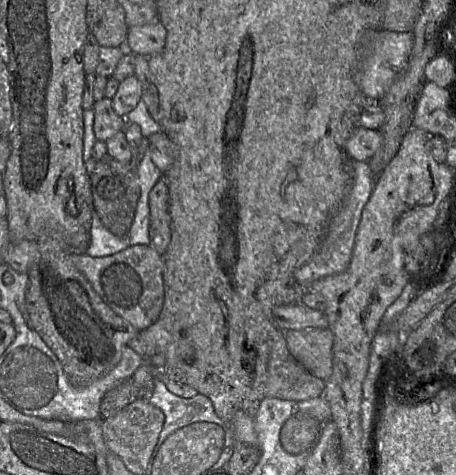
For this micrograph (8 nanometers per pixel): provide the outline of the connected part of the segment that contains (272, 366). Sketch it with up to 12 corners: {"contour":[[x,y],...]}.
{"contour":[[278,331],[268,363],[266,397],[323,396],[326,381],[293,357]]}

